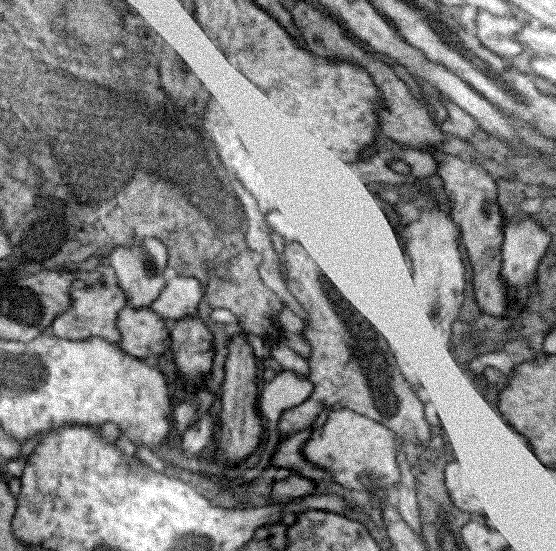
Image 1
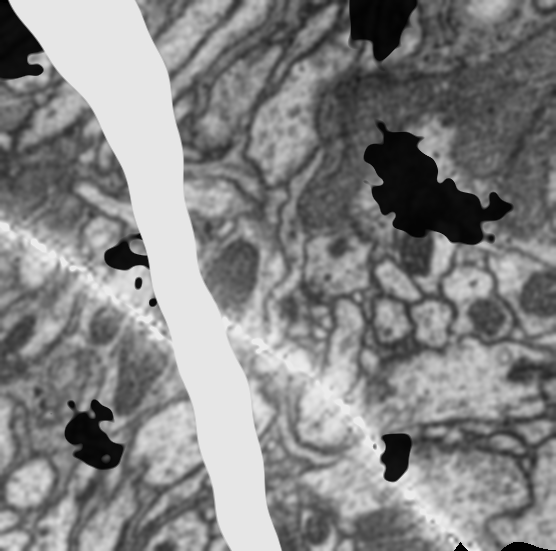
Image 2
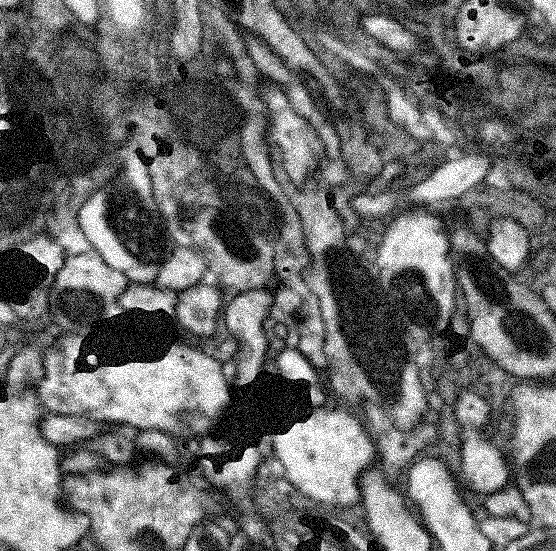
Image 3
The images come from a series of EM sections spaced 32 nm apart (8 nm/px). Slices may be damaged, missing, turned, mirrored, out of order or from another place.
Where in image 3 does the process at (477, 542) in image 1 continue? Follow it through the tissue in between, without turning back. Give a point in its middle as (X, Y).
(503, 531)

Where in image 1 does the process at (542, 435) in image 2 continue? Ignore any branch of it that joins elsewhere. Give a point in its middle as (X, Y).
(3, 446)

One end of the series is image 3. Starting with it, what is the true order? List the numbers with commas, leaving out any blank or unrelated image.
3, 2, 1

